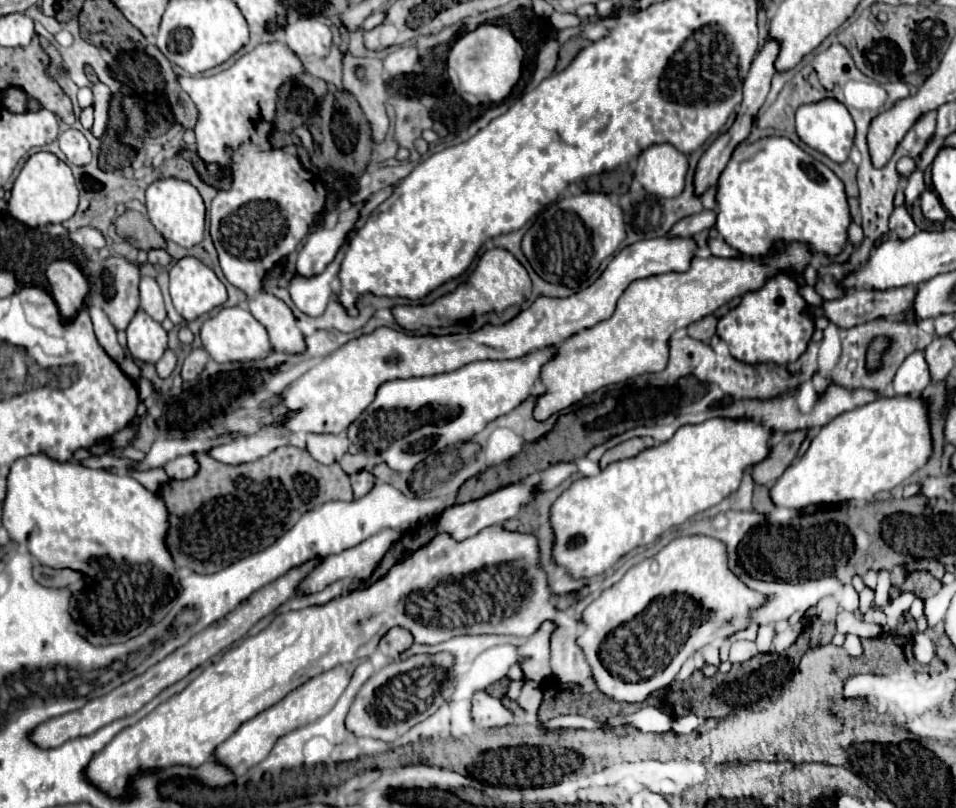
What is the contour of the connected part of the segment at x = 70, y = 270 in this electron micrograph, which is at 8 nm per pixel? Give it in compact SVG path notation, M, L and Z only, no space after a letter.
M55 259L53 263L49 263L49 267L45 271L45 277L51 285L51 295L57 303L57 307L59 307L61 317L65 321L73 319L79 313L79 309L85 305L85 297L89 295L89 277L75 263L71 263L67 259Z

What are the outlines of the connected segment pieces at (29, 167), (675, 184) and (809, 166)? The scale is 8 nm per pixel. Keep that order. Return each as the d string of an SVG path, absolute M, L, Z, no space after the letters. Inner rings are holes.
M39 151L29 157L19 177L15 179L11 197L7 201L7 209L17 221L25 223L27 227L45 227L51 223L63 223L71 219L75 215L77 201L79 191L71 175L71 169L63 161L59 161L53 153Z
M651 145L637 161L635 179L651 195L671 199L683 193L687 169L687 155L679 153L673 145Z
M765 137L753 145L739 145L719 177L717 191L717 229L721 237L747 257L769 255L779 241L783 243L807 243L811 253L823 253L827 257L839 255L847 245L847 229L851 223L851 211L843 181L823 163L815 161L793 141L785 137Z

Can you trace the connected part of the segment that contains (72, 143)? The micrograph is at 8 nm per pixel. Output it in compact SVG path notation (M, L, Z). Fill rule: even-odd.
M67 129L59 135L59 147L61 151L67 155L67 159L71 161L81 161L87 157L91 157L91 147L89 147L89 141L87 137L77 131L77 129Z

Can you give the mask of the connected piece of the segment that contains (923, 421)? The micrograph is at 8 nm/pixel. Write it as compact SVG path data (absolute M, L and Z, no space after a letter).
M889 397L877 399L873 403L855 407L837 415L833 421L821 427L813 437L809 449L801 459L791 463L783 475L771 485L769 499L775 507L785 509L805 509L807 505L821 503L843 503L851 499L871 501L879 491L889 491L901 481L909 479L917 469L921 469L933 451L929 425L927 425L927 403L921 397Z

